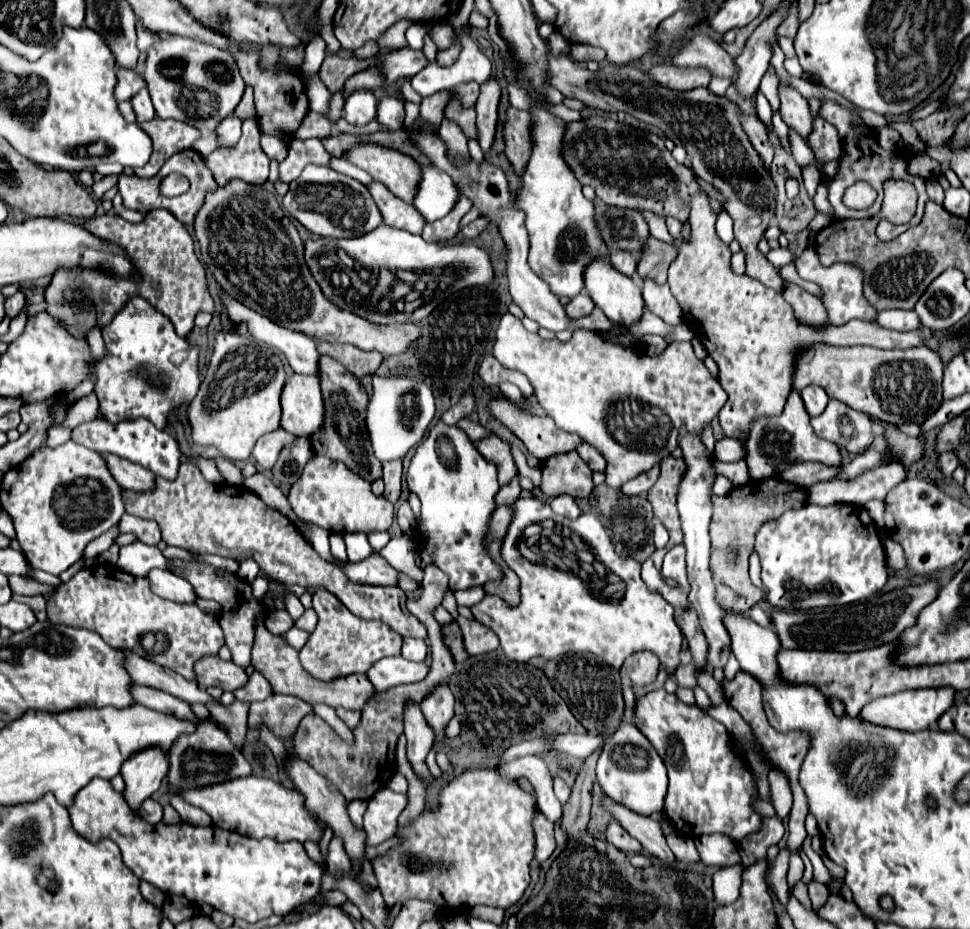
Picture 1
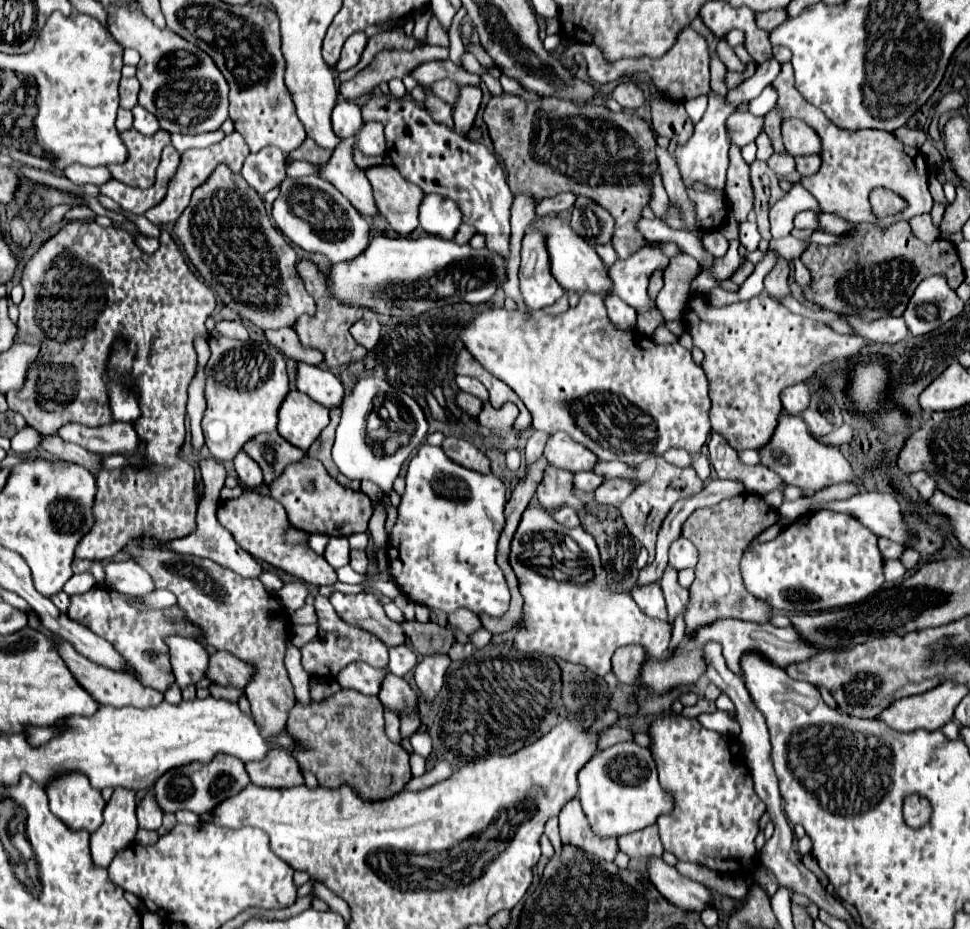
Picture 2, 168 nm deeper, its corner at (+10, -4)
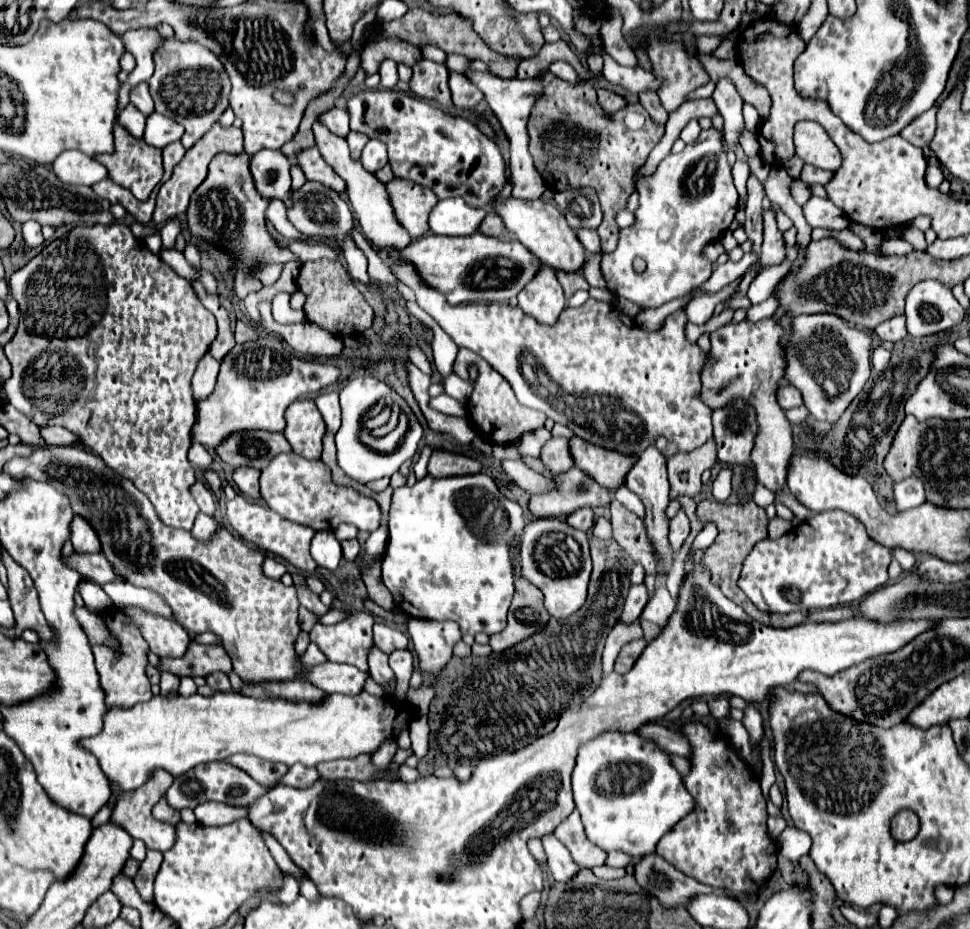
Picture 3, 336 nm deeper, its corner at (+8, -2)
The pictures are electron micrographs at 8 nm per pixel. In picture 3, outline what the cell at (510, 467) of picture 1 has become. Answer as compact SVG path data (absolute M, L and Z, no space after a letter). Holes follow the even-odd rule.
M434 450L428 462L428 472L432 472L436 478L456 476L456 474L476 474L480 472L480 468L482 464L478 460L448 450Z

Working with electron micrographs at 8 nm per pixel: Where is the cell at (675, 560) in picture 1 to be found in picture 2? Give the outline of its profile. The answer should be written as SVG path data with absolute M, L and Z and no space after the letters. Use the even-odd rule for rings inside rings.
M678 536L678 540L674 540L674 544L670 544L670 564L676 570L696 566L696 560L698 560L698 550L684 536Z

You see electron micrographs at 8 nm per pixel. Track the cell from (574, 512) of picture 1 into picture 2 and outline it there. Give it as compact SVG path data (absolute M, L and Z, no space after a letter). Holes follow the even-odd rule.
M562 506L562 508L558 508L558 510L554 510L554 520L556 522L560 522L560 524L564 524L566 528L576 528L576 526L580 526L580 520L578 520L578 514L576 514L576 510L574 508L570 508L570 506Z

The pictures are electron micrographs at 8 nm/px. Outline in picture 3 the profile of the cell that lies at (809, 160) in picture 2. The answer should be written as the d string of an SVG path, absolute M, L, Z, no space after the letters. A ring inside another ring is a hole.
M804 164L802 174L800 174L800 180L806 182L806 184L822 184L822 186L824 186L830 178L832 178L832 172L814 168L814 166L810 166L810 164Z

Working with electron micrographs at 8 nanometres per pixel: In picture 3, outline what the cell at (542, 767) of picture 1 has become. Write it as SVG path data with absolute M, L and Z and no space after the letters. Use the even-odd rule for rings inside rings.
M546 834L542 838L544 842L544 850L548 856L548 868L554 876L556 882L566 882L568 878L572 878L572 874L576 874L578 866L576 862L572 862L572 856L568 854L568 848L554 836L554 834Z

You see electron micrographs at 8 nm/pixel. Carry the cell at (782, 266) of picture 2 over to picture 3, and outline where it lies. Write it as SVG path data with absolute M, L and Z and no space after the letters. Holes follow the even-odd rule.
M764 212L764 244L760 250L760 268L778 266L786 260L786 248L782 232L776 226L776 218L772 212Z

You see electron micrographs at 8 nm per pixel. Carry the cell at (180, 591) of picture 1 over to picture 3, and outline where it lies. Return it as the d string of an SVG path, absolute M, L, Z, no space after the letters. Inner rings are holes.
M102 552L100 554L72 554L70 558L64 558L64 562L72 566L74 570L78 570L82 578L92 578L96 584L120 580L112 562L108 562L108 558Z

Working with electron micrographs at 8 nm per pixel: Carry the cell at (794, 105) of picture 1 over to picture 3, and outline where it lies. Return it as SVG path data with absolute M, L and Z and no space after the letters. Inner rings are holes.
M802 120L794 126L794 148L806 164L816 168L834 172L842 162L840 150L828 138L826 130L812 120Z

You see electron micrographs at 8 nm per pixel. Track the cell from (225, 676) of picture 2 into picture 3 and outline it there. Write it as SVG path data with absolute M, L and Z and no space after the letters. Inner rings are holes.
M192 640L192 646L188 648L188 654L184 658L164 658L162 660L162 668L168 672L174 672L176 676L184 678L184 676L210 676L214 672L224 672L230 674L232 672L232 662L226 654L226 650L218 644L212 646L200 646Z

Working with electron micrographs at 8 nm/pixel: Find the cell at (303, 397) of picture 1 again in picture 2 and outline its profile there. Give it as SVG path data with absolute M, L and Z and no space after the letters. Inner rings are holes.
M292 390L278 412L278 432L290 444L308 452L310 444L328 426L328 412L322 404L316 404L306 394Z

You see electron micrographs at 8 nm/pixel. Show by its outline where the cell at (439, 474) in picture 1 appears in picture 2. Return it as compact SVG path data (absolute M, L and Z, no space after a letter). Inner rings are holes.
M424 444L408 466L406 490L396 508L398 518L386 548L388 568L368 580L394 582L414 604L446 614L454 612L456 604L456 608L468 608L474 614L502 616L511 599L496 564L496 544L506 522L504 506L506 486L500 478L470 472L448 460L442 448Z

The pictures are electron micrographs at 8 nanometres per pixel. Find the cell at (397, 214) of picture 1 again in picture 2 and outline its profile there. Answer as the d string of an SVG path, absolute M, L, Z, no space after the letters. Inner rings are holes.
M354 136L342 140L340 146L332 152L332 156L324 164L318 164L318 176L334 184L354 204L354 208L358 208L360 214L374 216L378 214L378 208L374 204L366 172L354 164L352 158L354 146L356 146Z

